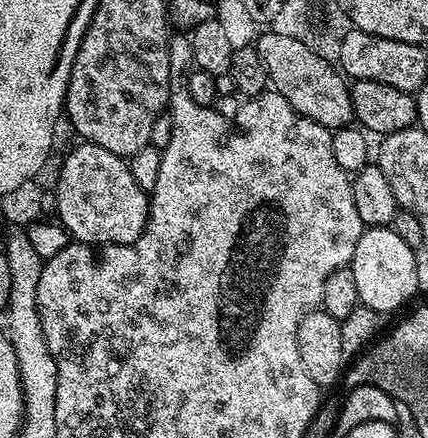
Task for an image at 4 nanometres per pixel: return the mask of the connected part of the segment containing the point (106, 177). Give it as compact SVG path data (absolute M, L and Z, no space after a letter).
M85 142L79 145L65 158L58 174L58 182L54 184L57 194L56 216L59 223L78 242L88 245L132 245L145 230L145 224L148 222L151 203L146 201L146 192L134 180L131 165L125 159L109 149L102 148L101 145Z

